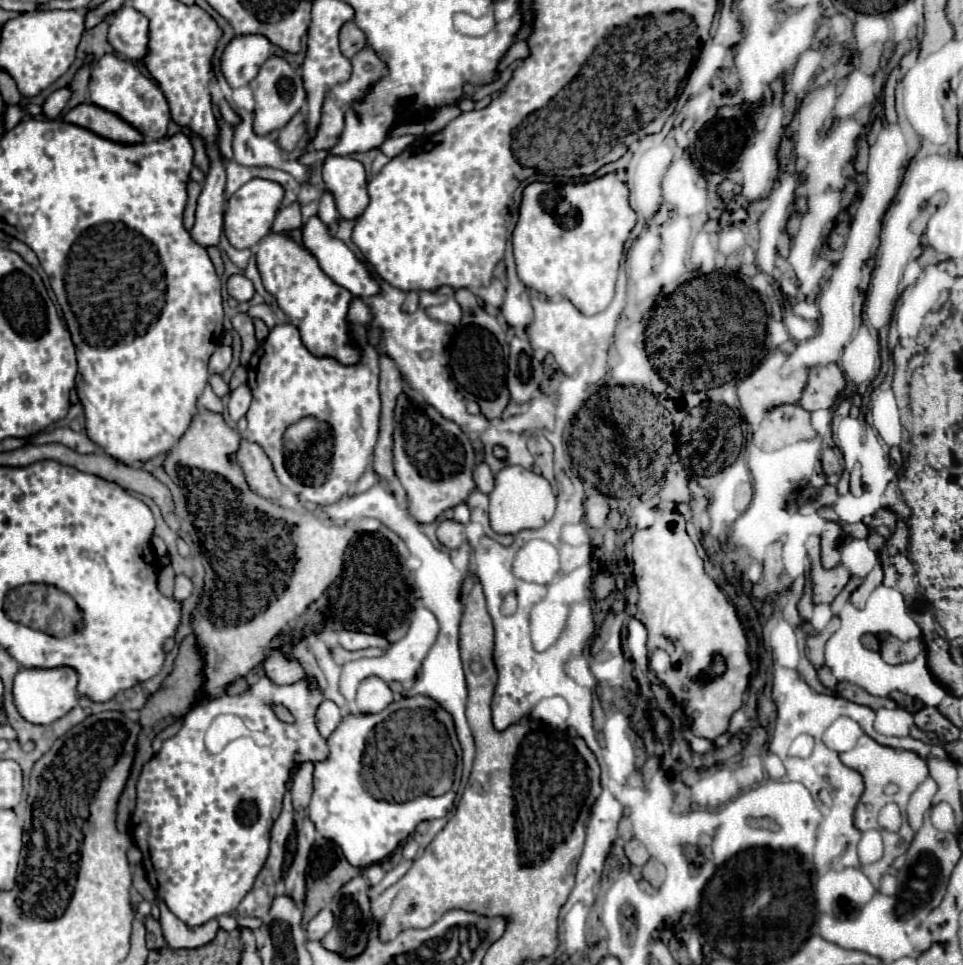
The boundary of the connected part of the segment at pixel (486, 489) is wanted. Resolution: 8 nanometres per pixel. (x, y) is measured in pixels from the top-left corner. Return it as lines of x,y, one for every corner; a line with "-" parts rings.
482,462
480,466
476,466
474,470
474,482
476,482
476,488
482,490
484,494
490,494
492,488
494,488
494,474
490,470
490,466
486,462

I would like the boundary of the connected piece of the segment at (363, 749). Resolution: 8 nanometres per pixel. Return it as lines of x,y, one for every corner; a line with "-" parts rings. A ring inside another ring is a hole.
426,696
402,698
400,702
392,702
380,714
344,716
340,726
328,738
330,758
314,764
314,794
306,814
314,822
316,832
326,840
334,840
342,848
346,860
352,866
366,868
388,858
396,850
396,846
404,838
408,838
422,820
444,818
454,806
456,792
450,788
452,788
456,770
462,764
460,746
456,742
454,744
446,742
446,740
458,740
456,734
452,734
452,730
454,726
452,726
450,714
-
404,740
414,740
414,746
412,746
414,750
410,752
404,750

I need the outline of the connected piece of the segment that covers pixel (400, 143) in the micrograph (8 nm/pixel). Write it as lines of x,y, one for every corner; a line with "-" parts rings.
398,136
398,138
388,138
388,140
382,144
380,150
382,150
388,158
394,158
394,156
402,154
402,150
406,150
406,146
410,146
414,140
416,140
416,136

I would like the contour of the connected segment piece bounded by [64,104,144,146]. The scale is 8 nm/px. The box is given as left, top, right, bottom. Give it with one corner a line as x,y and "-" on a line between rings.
80,104
74,110
70,110
64,116
66,122
82,126
106,140
118,142
118,144
138,144
144,142
144,136
132,128
130,124
126,124
122,118
118,118
112,112
106,112
94,104

